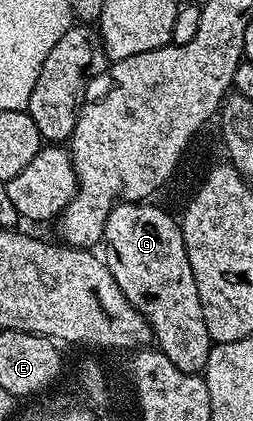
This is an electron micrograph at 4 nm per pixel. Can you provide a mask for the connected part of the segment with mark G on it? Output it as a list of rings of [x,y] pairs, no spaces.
[[[122,201],[114,206],[113,211],[108,215],[106,230],[102,236],[104,246],[106,245],[104,260],[106,266],[112,271],[112,279],[116,279],[128,303],[132,303],[132,307],[140,310],[150,322],[157,348],[165,357],[172,359],[172,363],[176,363],[180,371],[201,374],[208,363],[212,342],[208,335],[200,295],[196,291],[196,279],[188,263],[182,227],[175,218],[173,221],[160,206],[150,204],[154,203]]]

